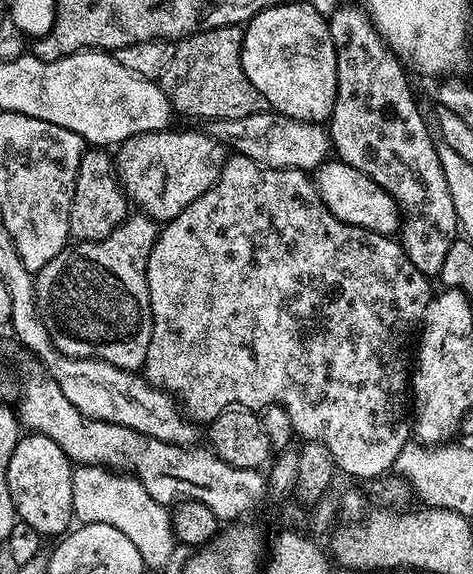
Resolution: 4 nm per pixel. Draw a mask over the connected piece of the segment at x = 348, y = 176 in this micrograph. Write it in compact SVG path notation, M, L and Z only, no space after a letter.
M330 159L315 170L315 184L321 193L323 203L343 223L351 223L355 227L363 227L372 233L384 237L393 237L401 228L401 208L395 199L375 179L371 179L363 171L351 167L346 161Z

